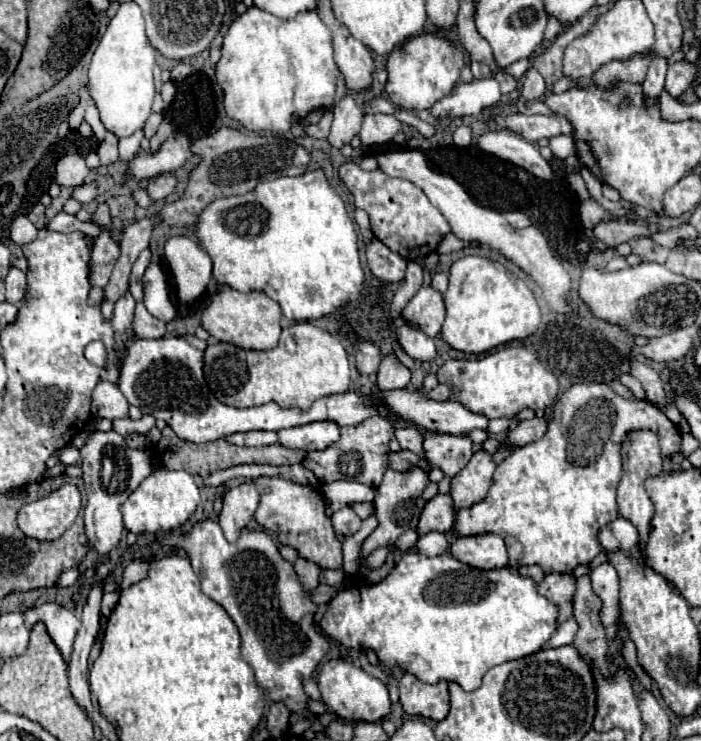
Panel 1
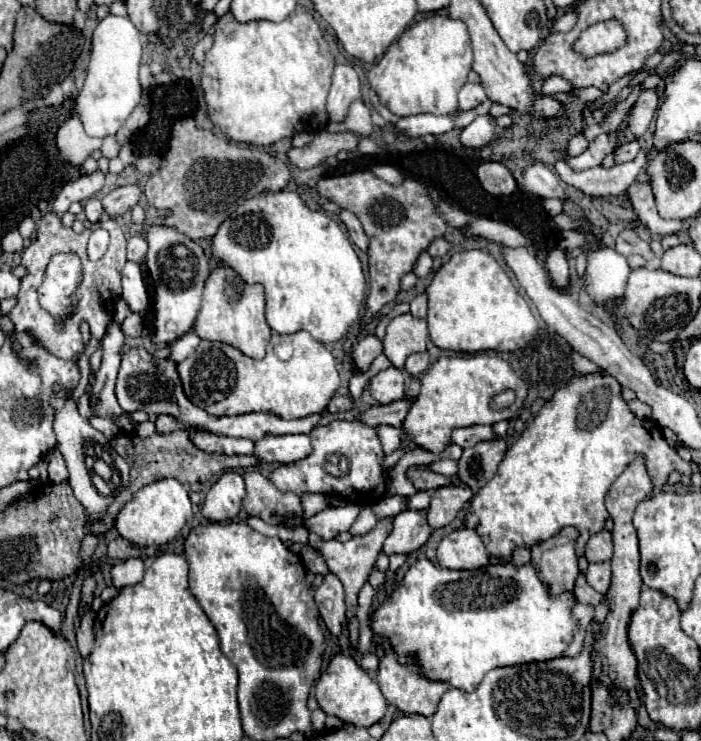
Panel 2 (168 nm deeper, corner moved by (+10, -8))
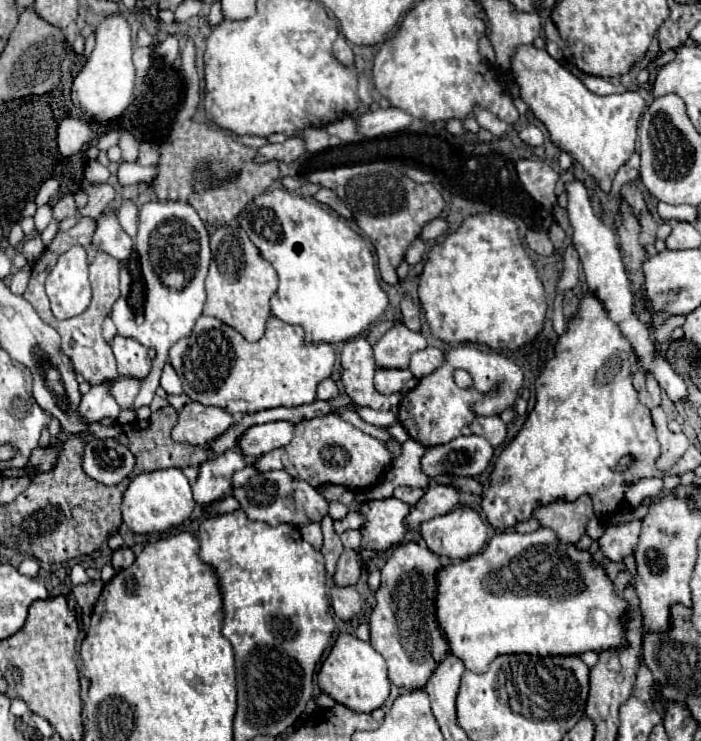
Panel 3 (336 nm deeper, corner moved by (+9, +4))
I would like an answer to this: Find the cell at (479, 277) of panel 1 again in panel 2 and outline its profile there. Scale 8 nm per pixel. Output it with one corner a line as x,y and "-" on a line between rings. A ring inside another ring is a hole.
467,250
453,254
451,260
435,272
427,296
429,336
441,350
513,352
525,348
537,334
537,322
529,304
517,292
499,262
487,252

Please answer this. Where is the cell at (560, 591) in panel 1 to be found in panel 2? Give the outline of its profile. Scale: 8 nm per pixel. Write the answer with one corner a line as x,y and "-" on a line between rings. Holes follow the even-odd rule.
563,528
557,536
531,548
531,566
553,598
575,588
575,578
579,576
575,556
577,536
579,532
575,528

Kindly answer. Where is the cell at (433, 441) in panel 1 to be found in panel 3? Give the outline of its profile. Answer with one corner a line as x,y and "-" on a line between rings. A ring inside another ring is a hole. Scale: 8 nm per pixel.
326,378
326,380
322,380
318,384
318,398
320,400
332,400
336,396
338,396
338,388
336,388
336,384
334,384
332,378

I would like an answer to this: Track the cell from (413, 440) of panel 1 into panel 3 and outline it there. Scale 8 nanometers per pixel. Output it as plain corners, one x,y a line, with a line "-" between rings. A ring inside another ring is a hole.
350,402
348,408
354,410
364,422
374,424
374,426
392,426
392,424
398,422
394,412
380,412
380,410
372,410
372,408
362,408
362,406
354,404
354,402

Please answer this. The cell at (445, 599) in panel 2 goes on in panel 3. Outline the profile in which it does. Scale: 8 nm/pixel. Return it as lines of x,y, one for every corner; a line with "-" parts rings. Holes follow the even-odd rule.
538,528
530,534
496,532
482,552
438,572
438,624
448,638
450,652
462,658
472,672
486,672
488,664
502,654
580,656
588,650
602,652
624,648
626,614
628,602
614,594
614,582
608,578
606,570
594,562
592,554
588,550
578,550
576,544
562,544
550,528

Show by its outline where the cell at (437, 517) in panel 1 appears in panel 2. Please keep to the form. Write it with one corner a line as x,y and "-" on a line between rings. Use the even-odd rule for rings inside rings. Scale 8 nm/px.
405,510
395,516
393,532
383,544
385,554
409,554
421,548
431,538
431,526
425,512

